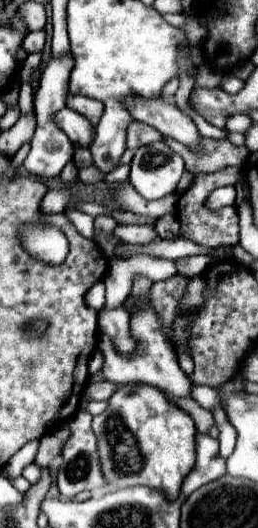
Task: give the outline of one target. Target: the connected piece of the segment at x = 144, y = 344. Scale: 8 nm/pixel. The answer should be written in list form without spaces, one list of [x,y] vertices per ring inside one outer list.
[[[145,275],[133,277],[131,293],[129,299],[133,299],[133,313],[131,313],[131,323],[129,323],[129,335],[135,341],[135,351],[133,353],[119,353],[113,345],[113,339],[109,335],[99,335],[97,337],[97,349],[103,351],[105,363],[101,369],[101,375],[105,381],[111,383],[151,383],[157,385],[175,397],[189,397],[189,377],[181,371],[177,363],[177,355],[173,345],[163,333],[163,323],[161,317],[155,313],[155,309],[149,305],[149,291],[151,291],[153,281],[147,279]]]

